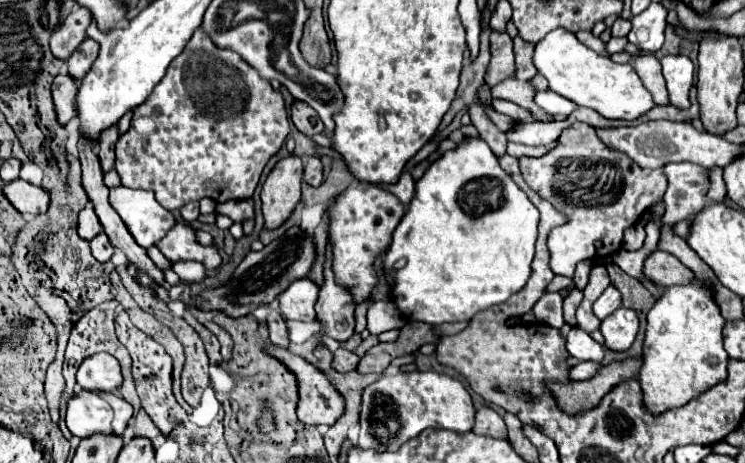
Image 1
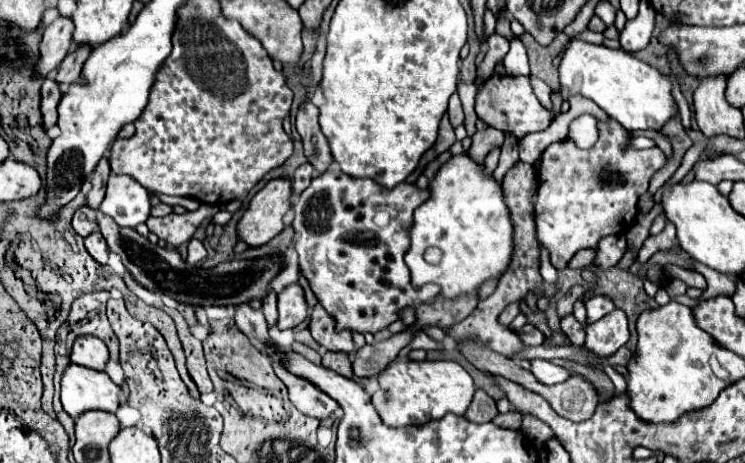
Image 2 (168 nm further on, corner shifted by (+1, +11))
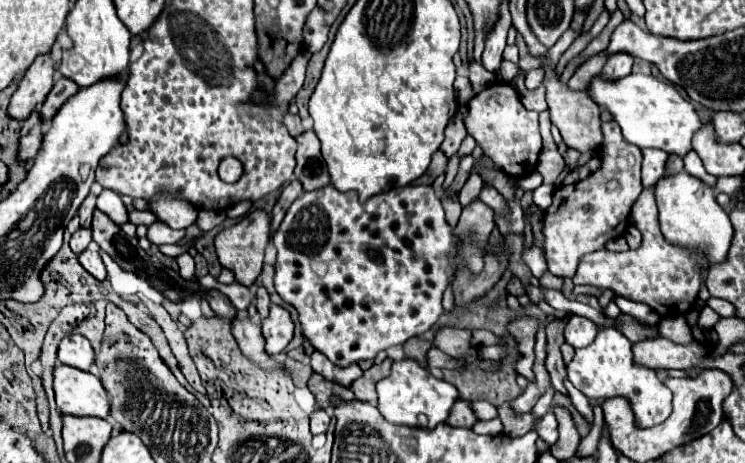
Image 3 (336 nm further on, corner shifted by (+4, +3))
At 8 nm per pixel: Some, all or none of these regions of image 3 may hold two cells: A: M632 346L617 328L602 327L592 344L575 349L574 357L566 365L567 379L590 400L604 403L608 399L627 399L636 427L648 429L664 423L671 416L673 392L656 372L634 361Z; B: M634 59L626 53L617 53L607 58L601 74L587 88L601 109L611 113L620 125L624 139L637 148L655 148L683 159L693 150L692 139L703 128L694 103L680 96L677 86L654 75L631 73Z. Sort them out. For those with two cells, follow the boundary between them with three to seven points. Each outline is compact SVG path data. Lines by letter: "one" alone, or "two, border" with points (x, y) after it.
A: one
B: two, border (630, 73), (615, 80), (605, 80), (598, 75)

